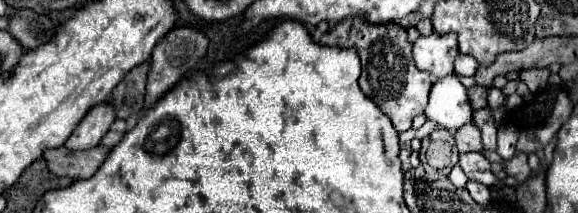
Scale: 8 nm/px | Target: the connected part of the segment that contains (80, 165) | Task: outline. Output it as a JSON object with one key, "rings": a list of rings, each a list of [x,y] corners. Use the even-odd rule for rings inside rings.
{"rings":[[[66,146],[46,150],[44,158],[48,162],[48,168],[58,176],[70,176],[74,180],[80,178],[92,178],[96,170],[102,166],[102,162],[108,156],[108,148],[96,146],[82,152],[68,152]]]}

